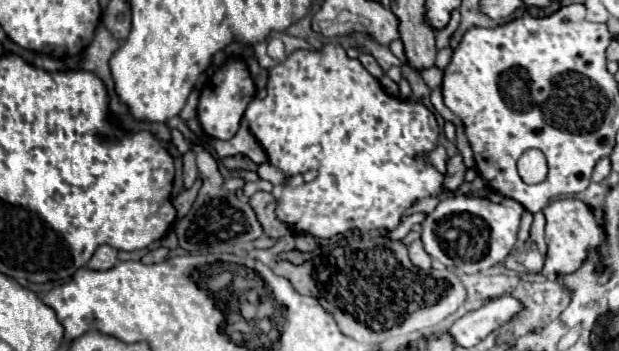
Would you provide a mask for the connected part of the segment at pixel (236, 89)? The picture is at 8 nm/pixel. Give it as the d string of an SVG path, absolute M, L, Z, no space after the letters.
M236 55L234 63L232 59L226 59L226 63L218 69L218 73L208 79L206 87L200 93L200 105L198 105L198 121L204 129L204 133L212 139L220 139L220 141L228 141L236 135L242 115L248 107L248 103L256 97L256 85L250 77L250 71L244 63L244 59L240 55Z

